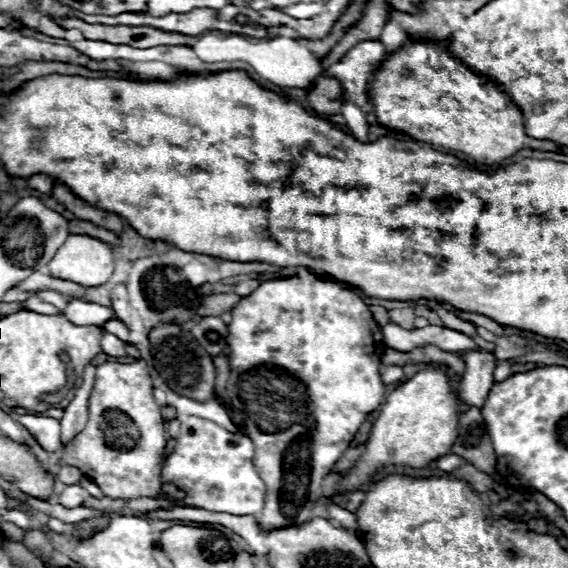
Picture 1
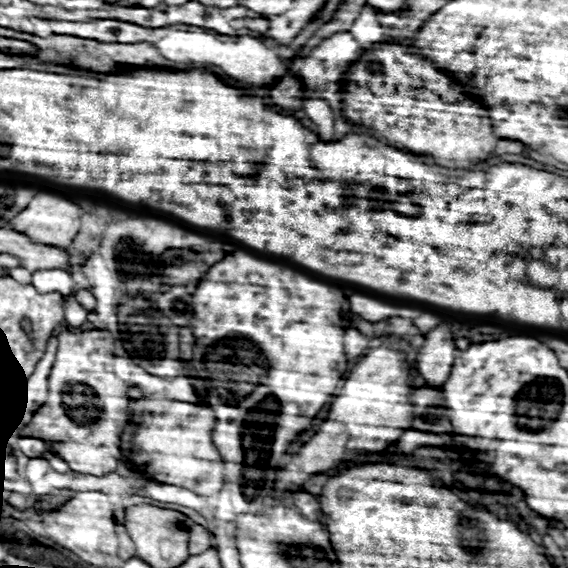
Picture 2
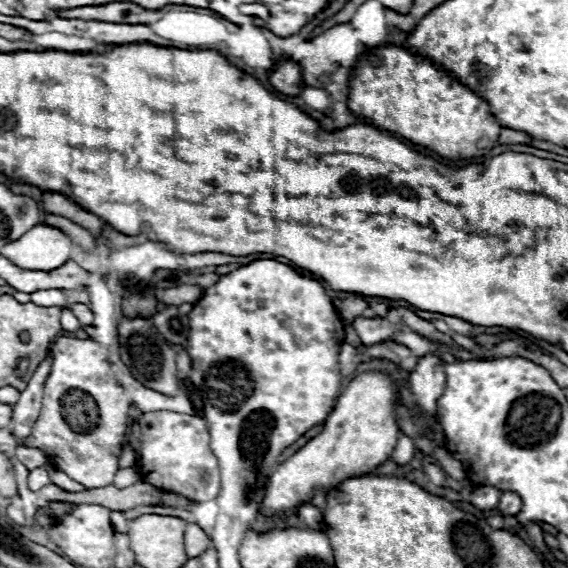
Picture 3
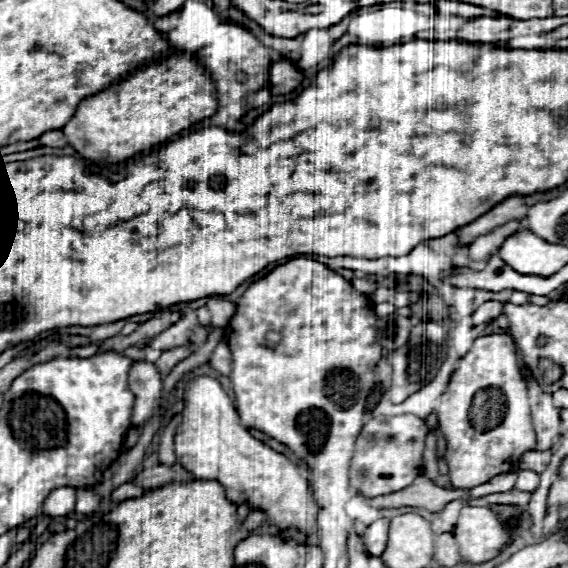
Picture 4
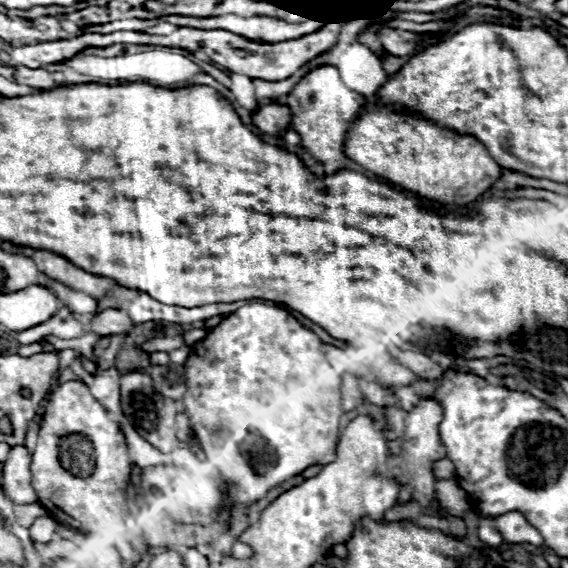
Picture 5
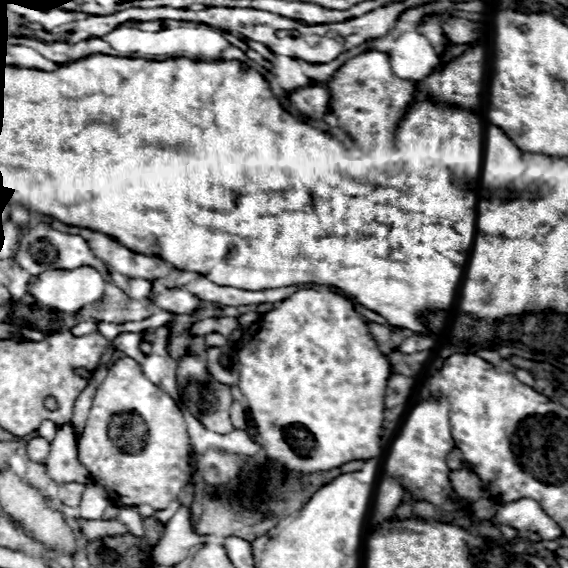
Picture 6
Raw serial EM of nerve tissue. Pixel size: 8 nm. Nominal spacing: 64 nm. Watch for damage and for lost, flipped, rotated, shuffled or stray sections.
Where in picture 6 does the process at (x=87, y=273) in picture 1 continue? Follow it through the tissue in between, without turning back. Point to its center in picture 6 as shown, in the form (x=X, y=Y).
(x=68, y=291)

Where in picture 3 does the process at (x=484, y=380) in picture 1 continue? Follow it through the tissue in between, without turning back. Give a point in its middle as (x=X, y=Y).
(x=426, y=381)

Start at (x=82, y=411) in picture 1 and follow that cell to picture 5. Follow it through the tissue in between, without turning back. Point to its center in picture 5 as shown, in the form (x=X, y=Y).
(x=16, y=483)

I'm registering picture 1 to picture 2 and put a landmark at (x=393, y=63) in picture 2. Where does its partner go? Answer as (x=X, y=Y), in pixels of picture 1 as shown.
(x=424, y=69)

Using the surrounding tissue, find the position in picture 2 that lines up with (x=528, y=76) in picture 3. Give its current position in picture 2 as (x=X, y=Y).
(x=527, y=83)

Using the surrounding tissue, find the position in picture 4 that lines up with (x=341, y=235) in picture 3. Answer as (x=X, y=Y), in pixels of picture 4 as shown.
(x=226, y=235)

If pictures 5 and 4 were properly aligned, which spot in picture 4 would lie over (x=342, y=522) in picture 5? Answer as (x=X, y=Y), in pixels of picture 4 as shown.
(x=236, y=489)

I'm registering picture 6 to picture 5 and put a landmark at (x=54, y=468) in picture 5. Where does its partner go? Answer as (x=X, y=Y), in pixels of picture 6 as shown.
(x=104, y=446)

